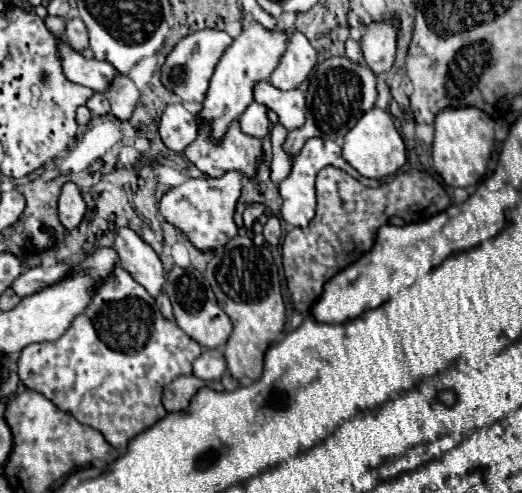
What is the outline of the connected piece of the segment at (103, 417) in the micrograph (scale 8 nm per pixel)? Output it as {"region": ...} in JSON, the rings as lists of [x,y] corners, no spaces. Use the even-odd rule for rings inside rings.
{"region":[[[118,266],[114,274],[104,280],[96,298],[80,316],[76,316],[62,338],[54,342],[30,344],[22,350],[18,376],[26,388],[44,394],[62,412],[68,412],[78,422],[100,430],[106,442],[112,444],[118,454],[124,454],[130,438],[166,416],[162,390],[180,374],[192,374],[192,360],[198,358],[200,352],[200,344],[184,334],[174,320],[166,320],[158,310],[156,300],[124,268]]]}

